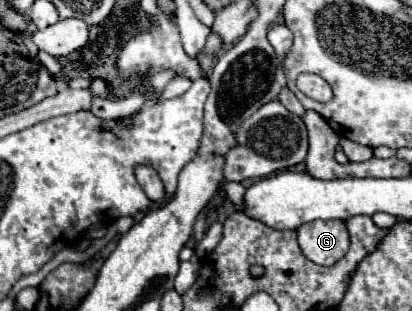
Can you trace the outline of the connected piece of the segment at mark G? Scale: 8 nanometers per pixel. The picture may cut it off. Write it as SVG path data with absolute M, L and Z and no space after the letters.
M311 221L297 229L301 251L317 265L337 263L349 249L343 221Z

